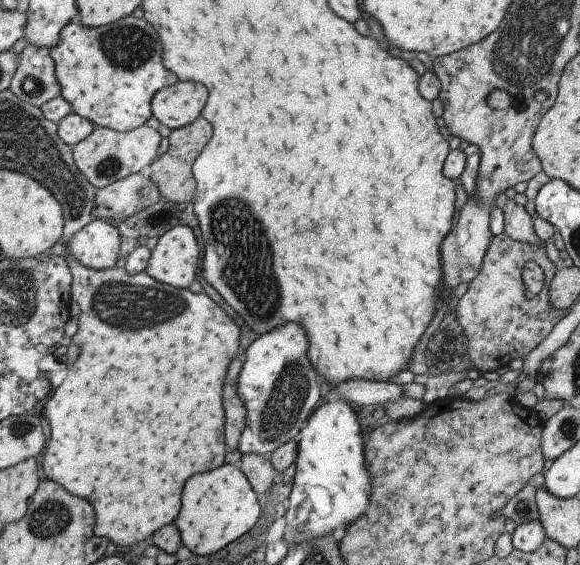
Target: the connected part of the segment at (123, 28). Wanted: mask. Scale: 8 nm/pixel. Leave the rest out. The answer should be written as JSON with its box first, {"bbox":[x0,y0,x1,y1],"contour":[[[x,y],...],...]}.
{"bbox":[49,16,176,132],"contour":[[[126,16],[118,21],[109,23],[108,25],[98,26],[95,28],[83,26],[75,20],[70,21],[70,23],[66,24],[59,31],[58,41],[49,49],[49,56],[53,61],[53,74],[60,86],[61,96],[68,102],[68,105],[70,105],[71,113],[91,121],[94,126],[102,126],[108,129],[113,129],[114,131],[125,132],[142,125],[144,121],[151,116],[149,103],[152,95],[154,95],[156,91],[161,87],[176,83],[176,77],[174,77],[170,71],[166,71],[166,69],[162,67],[162,63],[160,63],[160,47],[162,47],[162,45],[160,45],[160,41],[158,41],[158,37],[156,37],[154,29],[152,29],[144,19]]]}

